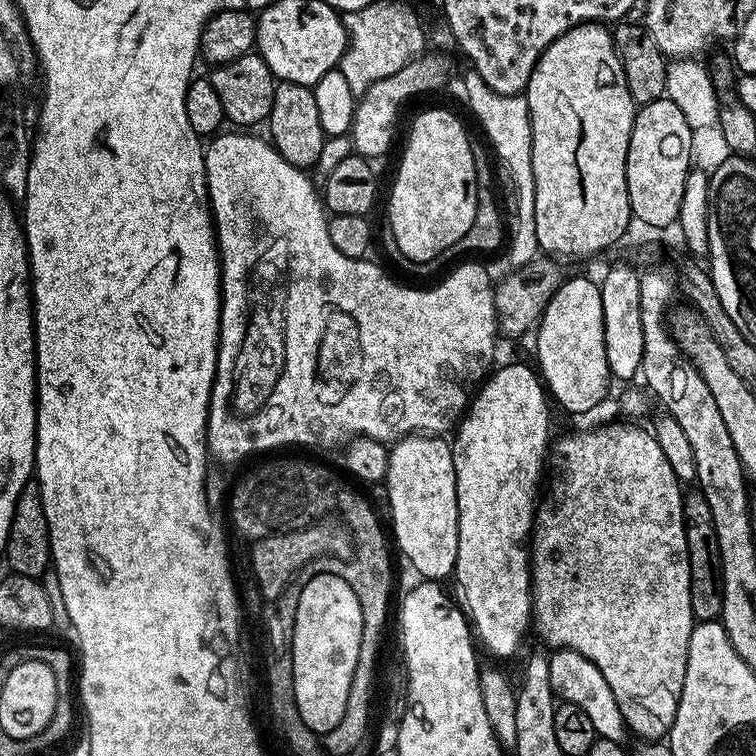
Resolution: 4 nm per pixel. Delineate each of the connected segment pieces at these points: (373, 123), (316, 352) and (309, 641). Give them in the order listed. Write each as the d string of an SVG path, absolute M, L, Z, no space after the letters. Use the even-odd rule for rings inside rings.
M424 52L406 66L402 66L402 69L398 70L396 74L379 79L364 93L361 93L350 133L355 153L368 160L375 160L374 158L384 155L389 150L394 138L398 106L414 96L420 96L442 87L449 78L451 70L452 62L446 55Z
M232 130L236 132L225 131L223 134L217 135L205 147L204 150L204 172L208 175L208 203L212 210L212 223L216 226L216 243L220 253L220 266L222 269L222 295L220 297L220 353L216 359L216 384L220 389L225 386L232 388L232 384L236 384L236 380L232 380L232 376L236 376L236 372L240 372L240 368L232 368L233 360L240 360L240 364L248 364L248 368L244 368L244 372L248 372L248 376L252 376L252 384L256 384L256 432L252 435L252 440L248 440L248 448L252 449L254 453L258 451L270 452L274 448L268 444L268 440L272 440L272 428L282 430L282 428L296 428L296 424L300 424L300 430L292 430L290 436L286 436L288 441L280 440L284 448L289 446L296 446L300 440L312 440L312 450L332 450L336 444L343 445L345 442L357 436L369 436L371 440L379 440L381 442L395 442L404 439L406 436L413 434L444 434L448 427L451 429L453 425L459 421L468 408L473 394L477 386L483 381L493 367L494 354L496 352L496 336L498 337L498 323L497 312L495 306L494 280L488 277L488 272L480 264L472 264L476 262L460 262L451 269L452 272L445 278L441 284L436 284L433 288L407 288L404 284L399 284L396 280L391 280L382 269L376 264L371 264L371 259L357 258L354 256L347 256L342 254L342 250L338 250L338 246L334 246L334 242L330 242L330 234L328 233L328 221L330 219L329 213L326 211L326 205L322 199L321 193L314 185L308 181L309 173L307 171L295 168L290 162L286 162L286 158L282 158L282 154L278 154L278 150L272 147L271 143L263 135L247 136L247 131ZM280 412L290 412L290 414L300 414L298 422L290 422L290 418L276 418L276 414L280 416Z
M321 572L301 587L296 597L292 618L292 697L296 699L298 714L304 725L317 734L334 731L346 711L351 680L358 666L359 647L362 646L363 618L358 595L340 576Z

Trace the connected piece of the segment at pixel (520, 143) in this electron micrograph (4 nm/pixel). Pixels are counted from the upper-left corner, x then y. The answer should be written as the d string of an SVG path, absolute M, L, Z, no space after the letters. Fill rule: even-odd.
M468 70L464 76L464 96L472 107L478 123L484 127L492 148L498 159L504 163L506 171L512 175L512 184L516 187L516 196L520 201L516 204L516 233L511 233L513 265L528 265L537 251L535 238L534 202L535 182L534 167L531 162L531 118L530 110L523 95L507 96L498 94L482 82L475 70Z

